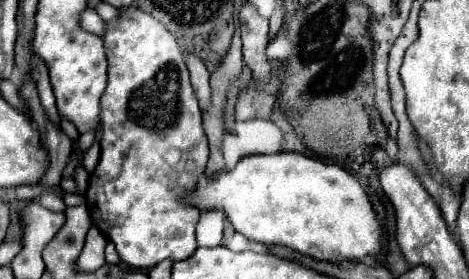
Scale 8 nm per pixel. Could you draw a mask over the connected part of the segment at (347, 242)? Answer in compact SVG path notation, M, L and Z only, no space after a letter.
M300 152L246 156L232 170L202 176L198 186L182 196L182 202L196 206L200 210L222 210L230 220L230 224L234 226L234 230L244 234L246 238L268 246L270 244L292 246L292 250L304 256L312 256L314 260L326 262L362 260L370 254L376 256L382 250L380 222L358 180L338 164L326 164Z

